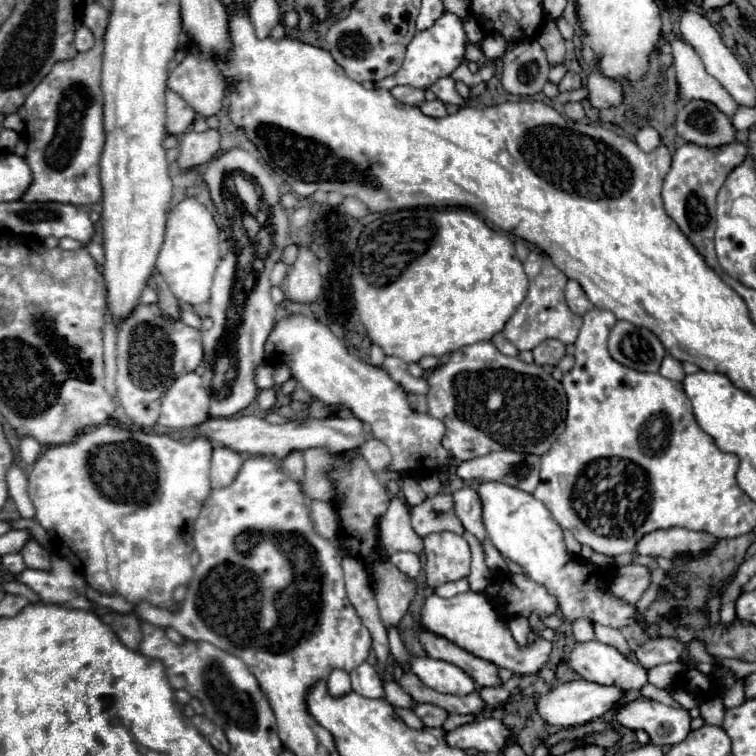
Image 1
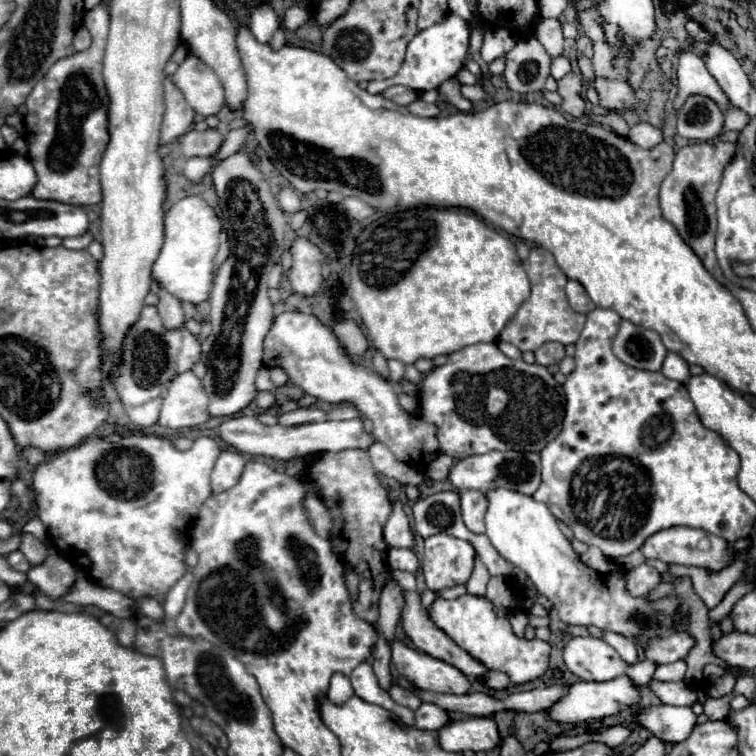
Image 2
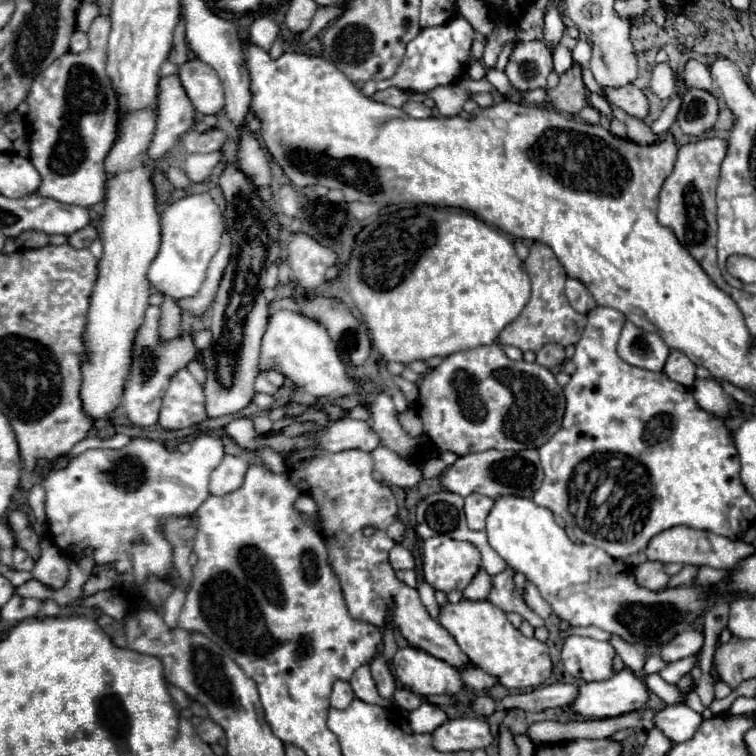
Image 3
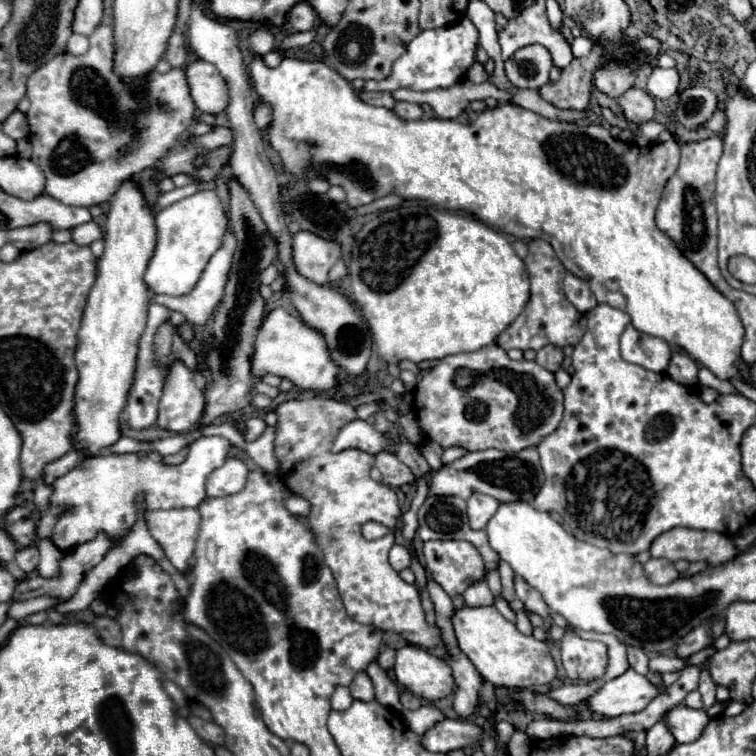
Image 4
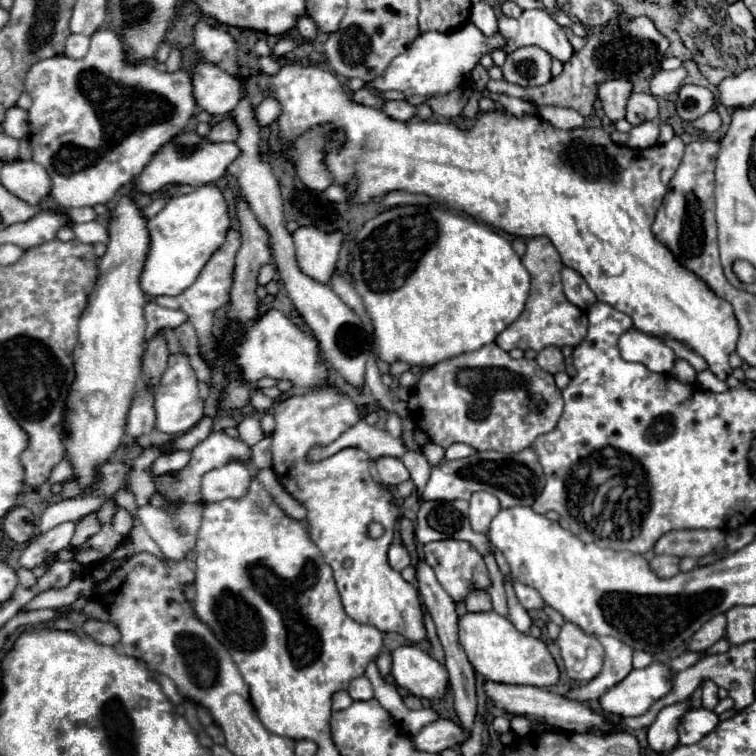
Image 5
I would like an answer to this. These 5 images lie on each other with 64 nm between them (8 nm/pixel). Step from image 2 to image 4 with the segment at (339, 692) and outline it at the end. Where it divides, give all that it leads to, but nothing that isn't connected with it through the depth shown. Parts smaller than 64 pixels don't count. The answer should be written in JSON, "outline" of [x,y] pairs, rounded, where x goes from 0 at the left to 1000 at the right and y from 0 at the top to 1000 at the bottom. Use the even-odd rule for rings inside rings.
{"outline":[[[455,907],[444,910],[442,918],[439,918],[439,937],[442,937],[442,939],[458,939],[463,931],[466,931],[463,913],[455,910]]]}

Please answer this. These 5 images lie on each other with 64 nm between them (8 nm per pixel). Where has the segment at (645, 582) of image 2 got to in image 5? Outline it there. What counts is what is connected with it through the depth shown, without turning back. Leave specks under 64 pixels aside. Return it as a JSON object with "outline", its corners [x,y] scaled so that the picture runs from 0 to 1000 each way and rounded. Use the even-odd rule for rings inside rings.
{"outline":[[[873,733],[873,735],[868,735],[865,741],[860,741],[860,746],[862,746],[862,754],[865,754],[870,762],[889,765],[889,762],[894,762],[894,757],[897,757],[899,741],[902,741],[902,738],[897,738],[897,735]]]}

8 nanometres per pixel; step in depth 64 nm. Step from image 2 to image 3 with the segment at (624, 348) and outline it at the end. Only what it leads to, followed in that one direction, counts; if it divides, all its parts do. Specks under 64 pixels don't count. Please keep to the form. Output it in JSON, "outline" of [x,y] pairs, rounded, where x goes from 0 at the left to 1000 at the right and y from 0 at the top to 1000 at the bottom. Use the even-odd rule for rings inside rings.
{"outline":[[[828,426],[823,444],[817,450],[817,471],[844,487],[873,492],[881,481],[886,460],[878,450],[862,439],[841,434],[836,426]]]}

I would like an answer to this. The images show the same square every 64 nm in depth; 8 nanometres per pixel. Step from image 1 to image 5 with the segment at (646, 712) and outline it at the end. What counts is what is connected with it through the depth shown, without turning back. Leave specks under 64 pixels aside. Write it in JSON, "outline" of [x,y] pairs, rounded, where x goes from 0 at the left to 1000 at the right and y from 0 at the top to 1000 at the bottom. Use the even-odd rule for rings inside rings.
{"outline":[[[921,937],[913,939],[899,958],[899,984],[921,984],[923,979],[929,979],[934,971],[939,971],[942,963],[947,963],[955,952],[966,950],[971,942],[958,942],[958,944],[947,944],[939,942],[934,937]]]}

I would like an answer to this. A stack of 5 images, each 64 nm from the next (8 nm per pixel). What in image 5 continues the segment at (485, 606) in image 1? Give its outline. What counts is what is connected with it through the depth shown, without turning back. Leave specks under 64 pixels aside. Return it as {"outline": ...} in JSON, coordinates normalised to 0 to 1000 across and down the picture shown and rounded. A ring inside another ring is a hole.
{"outline":[[[656,810],[616,812],[608,817],[608,852],[632,892],[651,902],[667,905],[701,905],[725,910],[738,902],[738,881],[725,862],[722,852],[712,844],[685,836],[667,815]]]}

